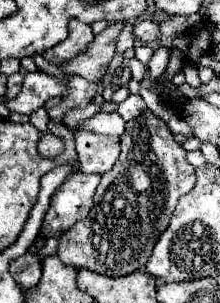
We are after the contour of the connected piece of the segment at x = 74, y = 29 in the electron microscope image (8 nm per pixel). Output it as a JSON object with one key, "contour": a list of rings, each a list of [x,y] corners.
{"contour":[[[70,20],[68,24],[68,38],[60,44],[56,44],[54,48],[46,50],[44,58],[52,64],[64,64],[68,60],[72,60],[74,56],[78,56],[80,52],[86,52],[86,46],[90,44],[90,40],[94,40],[94,34],[90,30],[88,24],[82,24],[78,20]]]}

